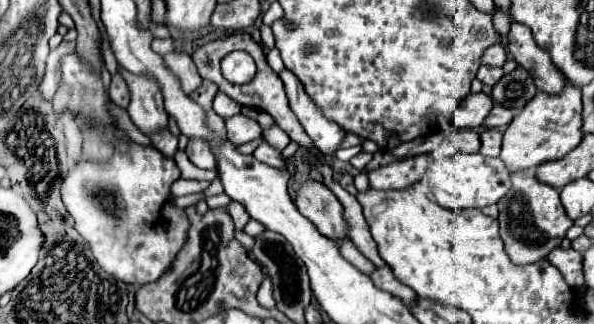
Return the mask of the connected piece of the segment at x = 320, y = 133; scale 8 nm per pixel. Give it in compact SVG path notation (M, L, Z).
M283 70L281 80L285 84L289 106L295 112L295 116L299 118L307 136L313 140L313 144L321 152L335 158L335 152L339 150L339 144L345 138L345 132L341 132L339 126L333 120L325 118L325 114L321 114L321 110L317 110L315 102L305 94L301 82L297 82L293 72Z

